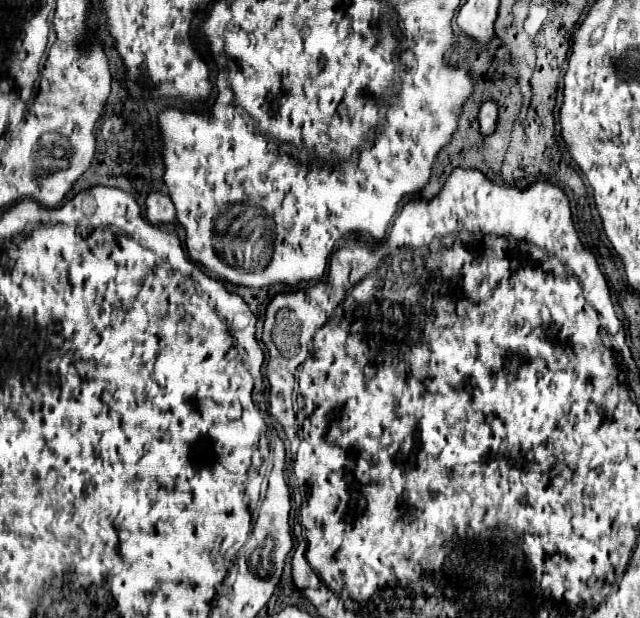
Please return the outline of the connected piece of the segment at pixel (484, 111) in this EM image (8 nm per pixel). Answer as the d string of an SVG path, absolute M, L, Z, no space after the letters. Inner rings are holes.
M485 101L479 109L479 127L481 135L491 135L495 131L495 121L497 121L497 105L493 101Z

